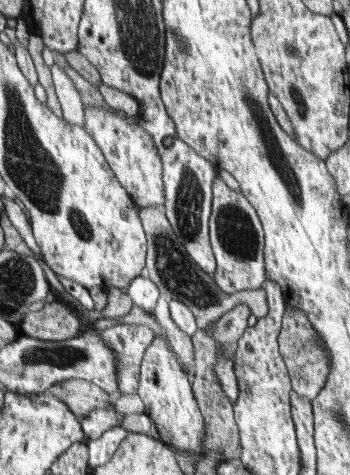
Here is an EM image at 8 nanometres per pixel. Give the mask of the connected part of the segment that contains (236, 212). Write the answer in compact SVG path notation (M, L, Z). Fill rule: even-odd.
M221 173L216 174L212 182L212 214L209 218L209 239L216 260L216 272L212 275L218 288L226 294L234 294L245 290L259 289L266 280L266 268L264 260L265 236L263 226L257 216L255 208L244 196L242 191L232 190L224 182Z

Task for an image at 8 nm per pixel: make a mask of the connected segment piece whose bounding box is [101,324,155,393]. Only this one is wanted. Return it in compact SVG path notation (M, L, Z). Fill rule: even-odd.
M116 324L101 334L120 358L119 393L137 393L143 354L155 340L154 331L144 324Z

